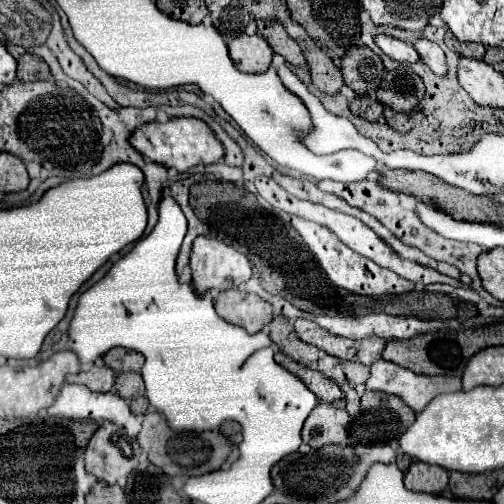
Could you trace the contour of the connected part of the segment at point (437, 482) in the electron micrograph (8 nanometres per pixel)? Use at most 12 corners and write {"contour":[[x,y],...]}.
{"contour":[[414,460],[404,476],[412,492],[436,494],[448,470]]}

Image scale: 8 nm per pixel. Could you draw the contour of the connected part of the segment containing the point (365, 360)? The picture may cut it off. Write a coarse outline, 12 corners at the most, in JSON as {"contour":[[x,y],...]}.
{"contour":[[368,336],[360,342],[356,356],[370,366],[382,358],[386,340]]}

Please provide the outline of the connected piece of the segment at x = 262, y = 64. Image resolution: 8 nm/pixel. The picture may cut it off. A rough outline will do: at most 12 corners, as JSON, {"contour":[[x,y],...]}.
{"contour":[[240,34],[228,44],[234,66],[264,72],[272,48],[258,34]]}

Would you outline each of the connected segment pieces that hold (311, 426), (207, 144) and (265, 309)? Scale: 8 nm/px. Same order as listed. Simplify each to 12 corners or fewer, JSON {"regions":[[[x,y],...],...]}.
{"regions":[[[316,404],[302,440],[318,450],[346,438],[350,416],[334,404]],[[198,118],[148,122],[130,146],[186,172],[214,164],[224,148]],[[238,288],[220,292],[214,308],[250,334],[274,318],[272,306]]]}

